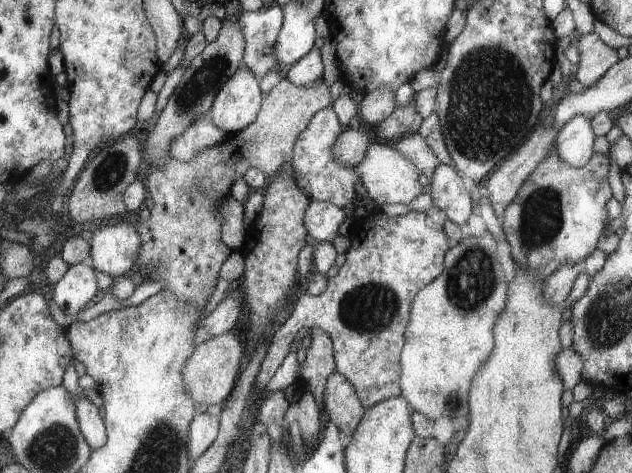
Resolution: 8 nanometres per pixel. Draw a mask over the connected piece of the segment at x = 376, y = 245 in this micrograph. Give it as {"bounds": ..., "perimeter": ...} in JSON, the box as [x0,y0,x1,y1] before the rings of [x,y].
{"bounds":[254,210,450,409],"perimeter":[[[373,210],[355,221],[353,230],[348,235],[350,245],[344,252],[344,262],[337,274],[329,278],[328,289],[319,296],[309,293],[301,295],[297,300],[294,313],[276,330],[254,384],[254,392],[262,391],[262,395],[265,396],[266,387],[291,352],[291,344],[295,336],[301,332],[299,330],[321,327],[332,339],[336,371],[353,385],[364,409],[372,407],[380,400],[399,395],[400,350],[404,343],[409,306],[421,288],[431,283],[431,280],[444,270],[444,254],[450,247],[448,240],[445,240],[445,233],[439,223],[435,224],[429,218],[429,212],[425,211],[407,211],[401,215],[389,217],[381,210]]]}

